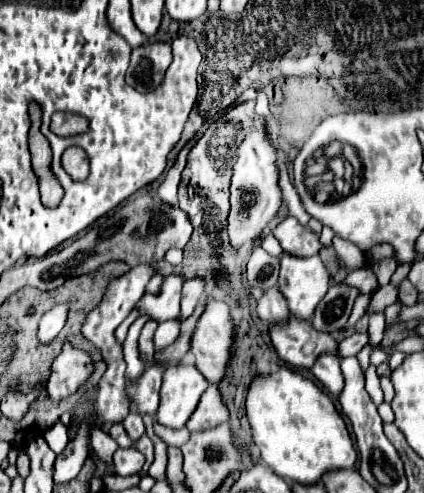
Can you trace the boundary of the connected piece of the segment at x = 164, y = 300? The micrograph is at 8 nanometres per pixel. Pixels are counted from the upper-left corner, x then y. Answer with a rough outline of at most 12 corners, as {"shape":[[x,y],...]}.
{"shape":[[165,276],[159,296],[145,294],[135,310],[118,326],[120,343],[137,316],[157,322],[179,316],[183,278]]}

